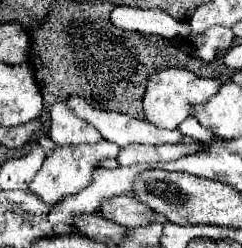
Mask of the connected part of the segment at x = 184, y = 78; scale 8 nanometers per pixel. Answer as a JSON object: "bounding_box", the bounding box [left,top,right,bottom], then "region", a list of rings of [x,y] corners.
{"bounding_box":[143,68,221,130],"region":[[[173,68],[159,70],[147,82],[147,92],[143,98],[145,118],[149,122],[153,122],[155,126],[165,126],[167,130],[173,130],[191,114],[193,106],[209,102],[217,94],[219,86],[221,86],[219,80],[203,80],[203,78],[197,78],[195,74],[191,74],[187,70],[173,70]]]}

